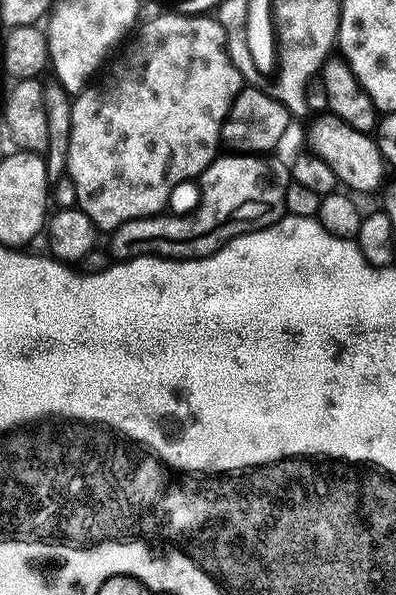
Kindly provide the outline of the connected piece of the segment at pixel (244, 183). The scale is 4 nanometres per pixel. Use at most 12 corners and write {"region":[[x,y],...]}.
{"region":[[217,156],[192,214],[111,231],[117,259],[205,258],[283,218],[276,156]]}

